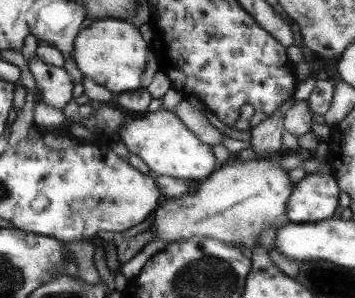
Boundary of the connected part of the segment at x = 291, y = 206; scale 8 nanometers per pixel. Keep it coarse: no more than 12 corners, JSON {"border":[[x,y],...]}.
{"border":[[327,168],[306,173],[285,206],[284,219],[313,223],[330,218],[338,188]]}

